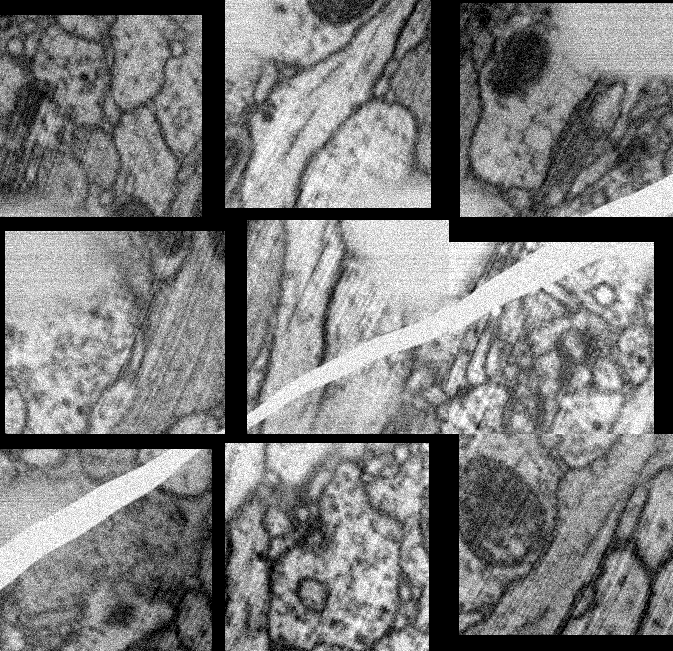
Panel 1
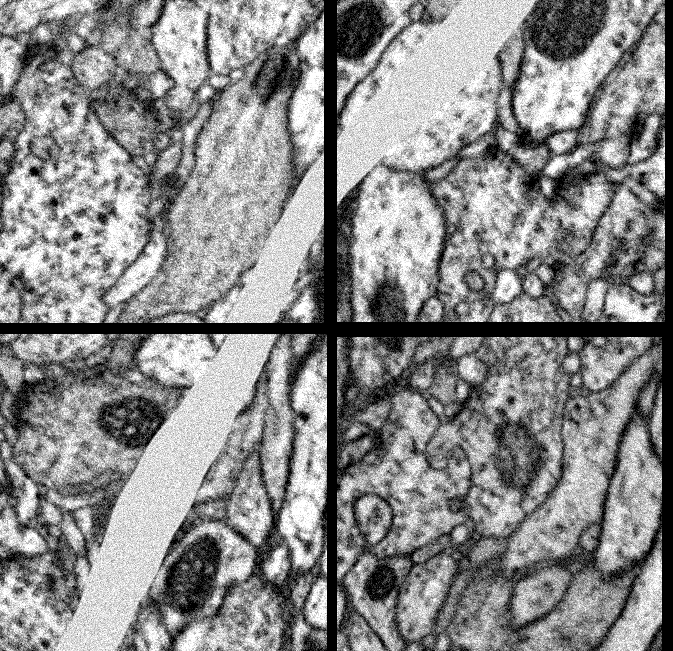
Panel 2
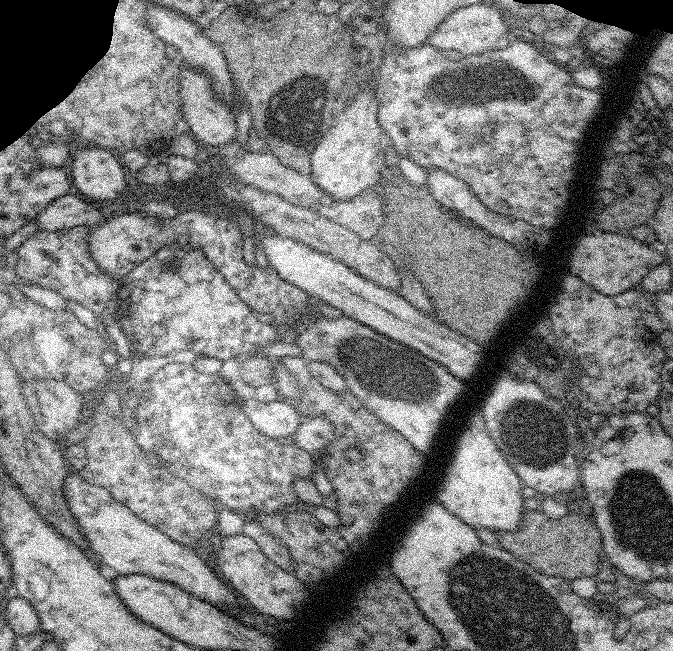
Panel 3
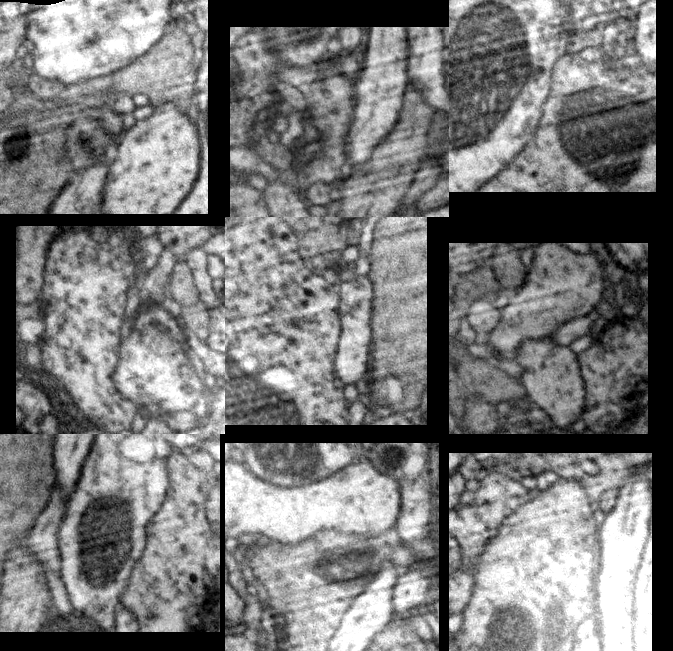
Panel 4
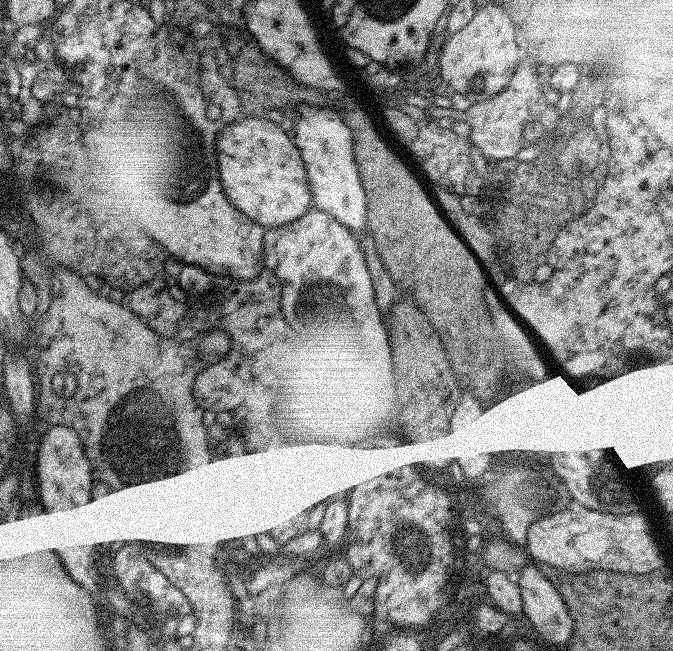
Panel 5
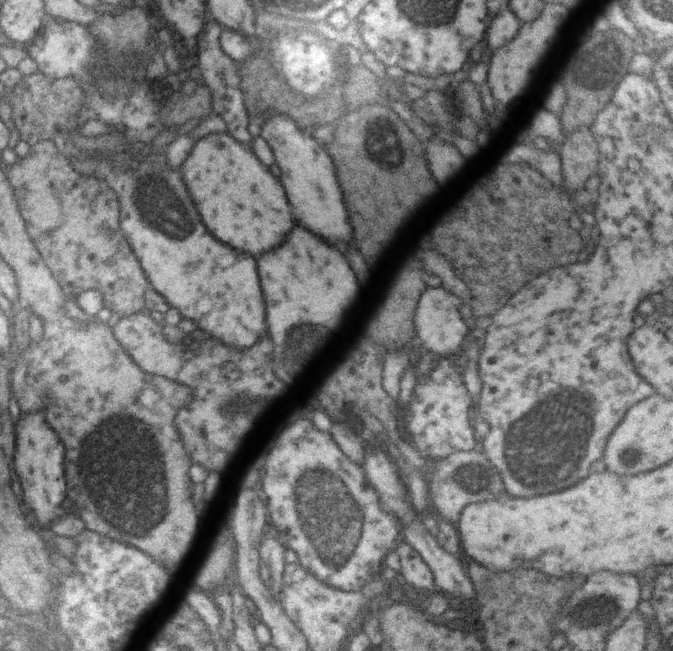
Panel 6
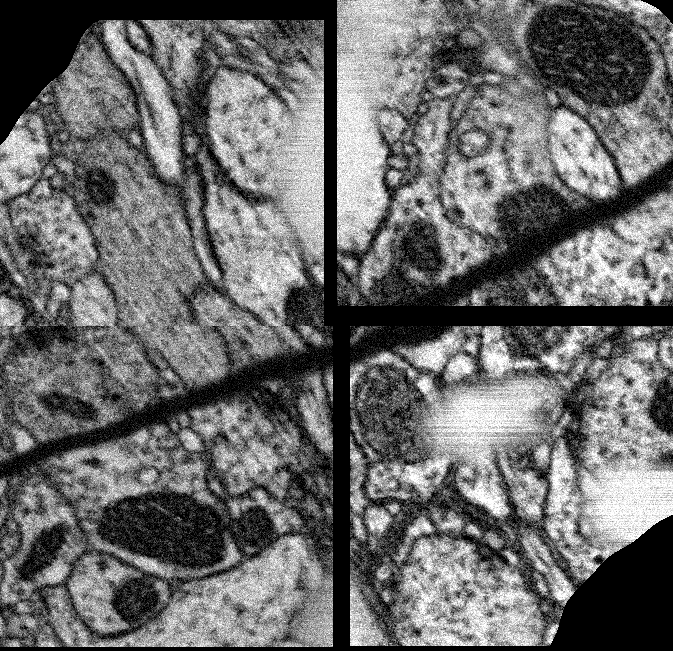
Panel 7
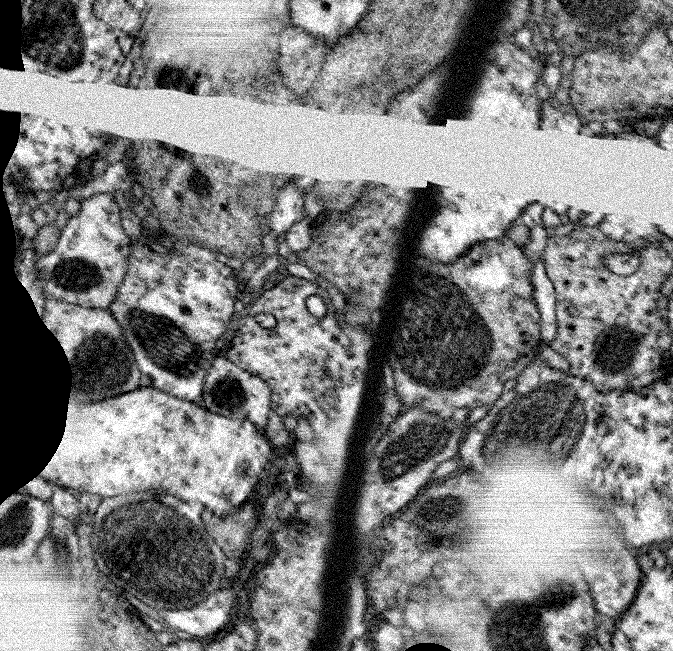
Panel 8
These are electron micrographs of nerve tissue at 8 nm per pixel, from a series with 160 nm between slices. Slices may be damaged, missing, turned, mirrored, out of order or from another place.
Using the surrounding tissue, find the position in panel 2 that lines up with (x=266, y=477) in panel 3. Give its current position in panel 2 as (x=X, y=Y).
(x=532, y=365)

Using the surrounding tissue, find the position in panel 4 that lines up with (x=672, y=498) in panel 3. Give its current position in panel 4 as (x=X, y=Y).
(x=76, y=5)

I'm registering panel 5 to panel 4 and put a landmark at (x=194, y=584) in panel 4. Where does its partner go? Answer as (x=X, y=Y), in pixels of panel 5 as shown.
(x=262, y=400)

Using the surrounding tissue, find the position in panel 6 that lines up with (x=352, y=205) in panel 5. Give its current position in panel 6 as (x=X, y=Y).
(x=357, y=263)

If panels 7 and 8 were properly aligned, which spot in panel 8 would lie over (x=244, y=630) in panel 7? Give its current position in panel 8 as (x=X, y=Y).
(x=158, y=462)

